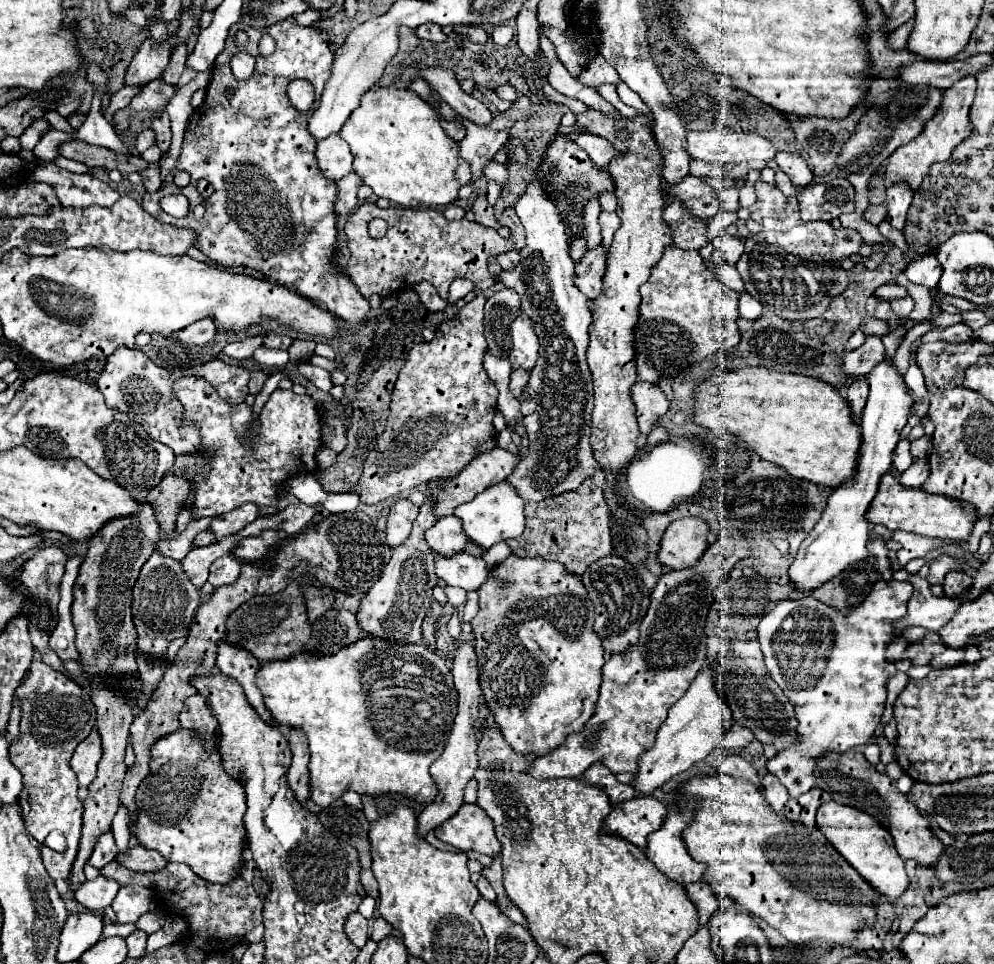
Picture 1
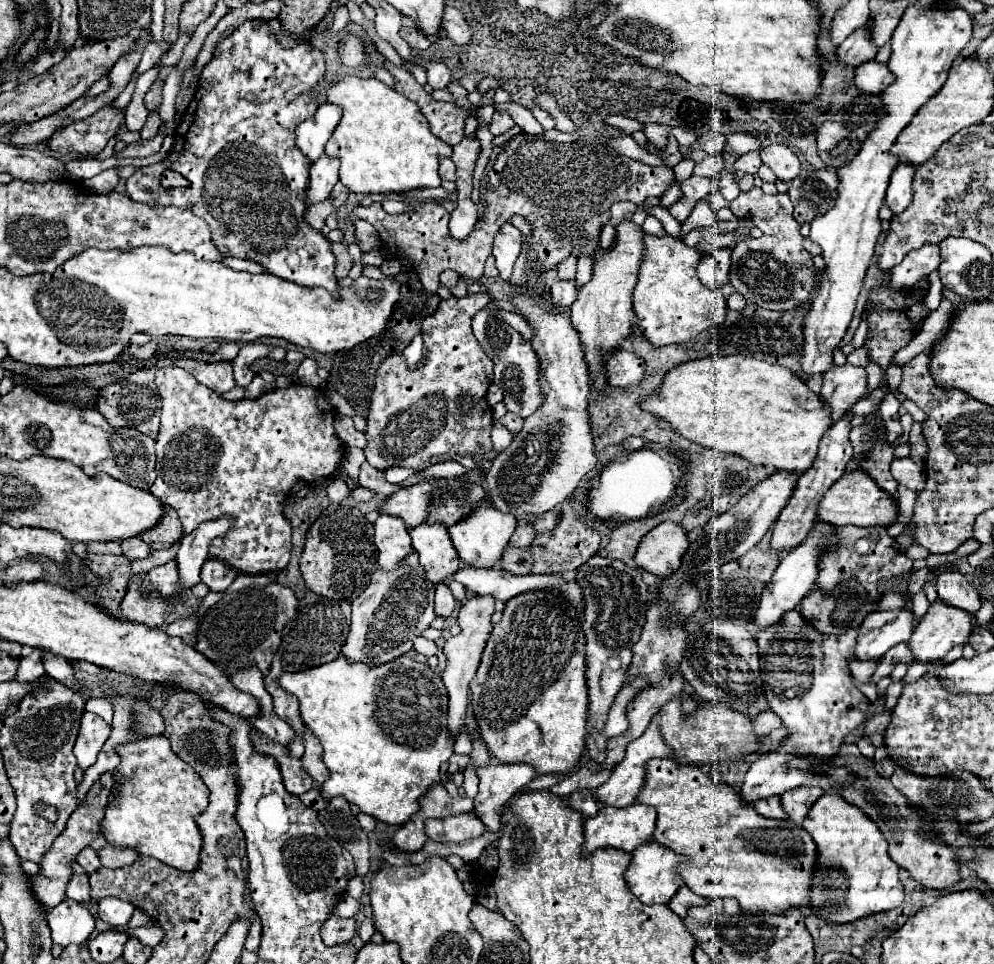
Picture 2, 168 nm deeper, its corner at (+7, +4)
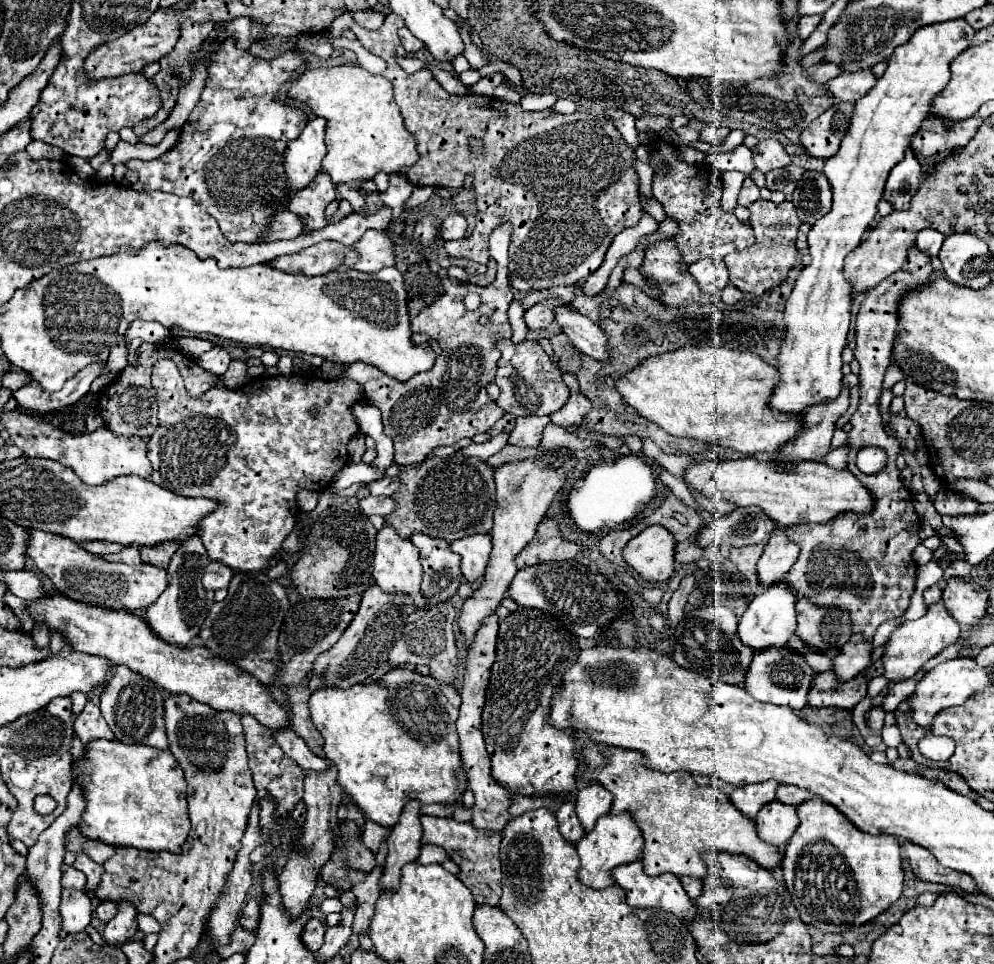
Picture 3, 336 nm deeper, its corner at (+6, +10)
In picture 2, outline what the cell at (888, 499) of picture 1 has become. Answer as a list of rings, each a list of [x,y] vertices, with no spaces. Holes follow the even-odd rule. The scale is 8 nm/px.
[[[859,468],[859,470],[853,470],[853,472],[845,472],[843,478],[839,478],[827,490],[827,494],[819,502],[817,518],[825,520],[825,522],[831,522],[835,526],[845,526],[845,524],[853,524],[853,526],[893,526],[899,518],[899,506],[897,506],[897,500],[891,498],[891,494],[881,490],[877,486],[877,482],[865,470]]]

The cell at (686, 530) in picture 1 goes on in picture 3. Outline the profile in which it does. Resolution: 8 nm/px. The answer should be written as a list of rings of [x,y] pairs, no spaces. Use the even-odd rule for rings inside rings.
[[[648,526],[624,546],[626,564],[646,582],[666,582],[674,572],[674,536],[662,526]]]

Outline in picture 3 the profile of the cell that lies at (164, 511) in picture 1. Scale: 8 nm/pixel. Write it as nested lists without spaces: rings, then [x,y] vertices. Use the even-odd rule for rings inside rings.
[[[160,544],[160,548],[142,548],[142,562],[154,564],[158,568],[166,568],[170,564],[172,554],[178,550],[180,544]]]

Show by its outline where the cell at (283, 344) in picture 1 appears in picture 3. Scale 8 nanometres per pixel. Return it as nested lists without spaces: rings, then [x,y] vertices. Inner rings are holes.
[[[232,360],[230,362],[230,368],[228,368],[228,372],[222,376],[222,382],[224,382],[224,386],[226,388],[230,388],[230,390],[234,390],[234,388],[240,388],[240,386],[244,386],[246,384],[246,362],[240,362],[240,360]]]

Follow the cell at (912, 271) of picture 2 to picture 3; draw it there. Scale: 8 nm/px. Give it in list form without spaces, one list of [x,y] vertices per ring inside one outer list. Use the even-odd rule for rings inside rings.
[[[924,230],[918,234],[916,238],[916,248],[920,248],[924,254],[928,256],[938,256],[940,248],[942,248],[942,242],[944,242],[944,234],[940,234],[938,230]]]

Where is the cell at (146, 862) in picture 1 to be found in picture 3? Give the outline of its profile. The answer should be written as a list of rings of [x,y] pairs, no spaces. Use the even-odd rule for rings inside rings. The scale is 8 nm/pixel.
[[[86,840],[84,842],[84,848],[82,848],[82,852],[88,856],[88,858],[92,858],[94,862],[98,862],[98,864],[104,864],[104,860],[108,860],[110,856],[112,856],[112,852],[114,852],[116,848],[112,848],[110,844],[100,844],[100,842],[92,842],[92,840]]]

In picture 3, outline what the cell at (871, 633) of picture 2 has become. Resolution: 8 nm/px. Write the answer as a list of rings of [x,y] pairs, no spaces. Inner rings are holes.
[[[852,634],[850,640],[838,650],[832,658],[832,672],[836,674],[838,682],[854,680],[862,674],[862,670],[870,662],[870,642],[864,642],[862,636]]]

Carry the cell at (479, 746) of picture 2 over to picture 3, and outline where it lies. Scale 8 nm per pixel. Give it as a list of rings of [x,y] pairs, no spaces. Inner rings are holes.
[[[496,610],[482,620],[482,626],[478,628],[464,660],[464,684],[460,690],[462,696],[462,706],[460,706],[460,716],[456,720],[458,736],[460,736],[460,752],[462,752],[462,762],[464,770],[468,774],[468,784],[470,790],[474,792],[474,806],[472,806],[472,826],[476,830],[486,830],[490,834],[500,834],[504,826],[510,822],[510,792],[504,792],[500,784],[496,784],[490,776],[490,758],[484,746],[484,736],[482,736],[482,708],[486,700],[486,688],[490,680],[490,668],[496,660],[496,638],[498,638],[498,626],[500,618]]]

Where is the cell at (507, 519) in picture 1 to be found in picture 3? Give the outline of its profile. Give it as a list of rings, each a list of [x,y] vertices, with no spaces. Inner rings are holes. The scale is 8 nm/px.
[[[476,534],[464,540],[456,540],[456,544],[452,544],[450,548],[452,552],[462,556],[462,576],[466,578],[466,582],[476,582],[484,578],[488,556],[492,550],[490,534]]]

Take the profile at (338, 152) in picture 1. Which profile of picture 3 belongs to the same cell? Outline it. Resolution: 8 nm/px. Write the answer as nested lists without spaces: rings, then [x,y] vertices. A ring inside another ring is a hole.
[[[320,172],[320,180],[314,180],[308,188],[304,188],[304,192],[296,192],[292,204],[288,204],[288,210],[302,218],[304,234],[310,234],[328,224],[324,210],[334,198],[336,188],[332,184],[332,178],[328,178],[326,172]]]

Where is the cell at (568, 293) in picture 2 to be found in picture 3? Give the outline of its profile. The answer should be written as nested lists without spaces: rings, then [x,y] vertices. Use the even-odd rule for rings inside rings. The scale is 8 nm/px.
[[[548,300],[548,302],[540,302],[540,304],[532,306],[530,310],[526,310],[524,312],[524,322],[526,322],[528,330],[544,330],[544,328],[548,328],[548,324],[554,320],[554,316],[552,316],[554,306],[560,306],[560,302]]]

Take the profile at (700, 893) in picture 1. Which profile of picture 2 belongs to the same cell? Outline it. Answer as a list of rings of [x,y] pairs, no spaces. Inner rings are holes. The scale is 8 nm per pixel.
[[[683,886],[683,888],[671,898],[669,908],[675,910],[681,918],[685,918],[685,916],[687,916],[687,910],[689,910],[691,906],[701,906],[701,904],[707,904],[707,902],[709,902],[707,898],[697,896],[695,892],[691,892],[689,886]]]

